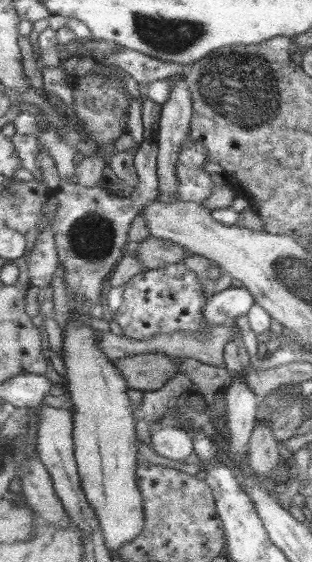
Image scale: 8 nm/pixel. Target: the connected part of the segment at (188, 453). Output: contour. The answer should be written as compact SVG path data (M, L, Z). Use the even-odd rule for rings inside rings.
M162 426L153 431L152 445L159 456L177 462L190 462L195 457L193 436L179 426Z

